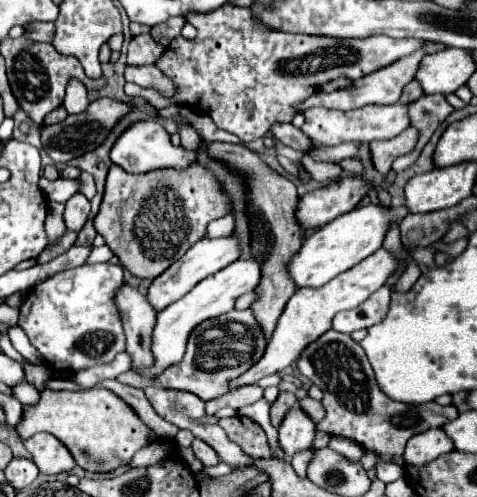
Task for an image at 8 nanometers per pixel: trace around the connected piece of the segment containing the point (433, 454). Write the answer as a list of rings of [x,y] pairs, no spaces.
[[[435,427],[435,429],[427,429],[427,431],[411,437],[411,441],[407,441],[407,449],[405,449],[403,457],[405,457],[407,465],[417,467],[417,465],[425,465],[453,449],[455,449],[455,445],[447,437],[443,427]]]

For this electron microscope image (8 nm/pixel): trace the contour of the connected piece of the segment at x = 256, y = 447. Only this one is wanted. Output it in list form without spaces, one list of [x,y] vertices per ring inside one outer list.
[[[235,415],[229,419],[219,419],[219,425],[225,429],[227,437],[243,449],[245,455],[249,455],[253,459],[271,457],[269,445],[267,445],[267,435],[253,419]]]

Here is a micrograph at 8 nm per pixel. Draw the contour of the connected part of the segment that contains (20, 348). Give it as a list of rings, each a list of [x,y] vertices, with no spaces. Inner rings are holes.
[[[10,327],[8,335],[12,345],[27,361],[33,364],[45,363],[41,354],[31,345],[28,337],[20,327]]]

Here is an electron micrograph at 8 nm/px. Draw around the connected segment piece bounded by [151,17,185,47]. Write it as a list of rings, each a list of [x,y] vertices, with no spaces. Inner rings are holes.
[[[171,17],[171,21],[165,21],[161,25],[155,25],[151,29],[151,35],[153,35],[155,41],[159,41],[161,45],[167,47],[175,37],[179,37],[183,25],[185,25],[185,19],[183,17]]]

